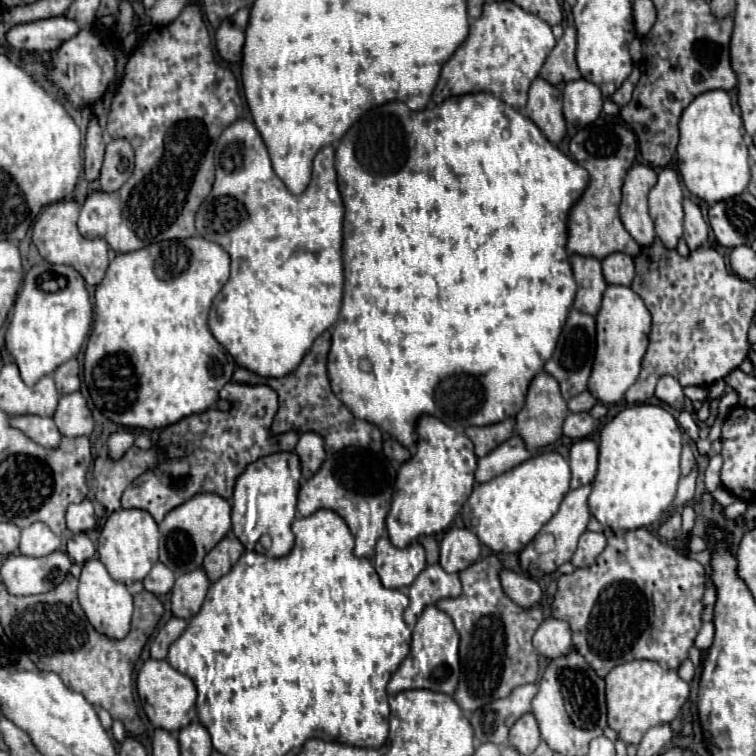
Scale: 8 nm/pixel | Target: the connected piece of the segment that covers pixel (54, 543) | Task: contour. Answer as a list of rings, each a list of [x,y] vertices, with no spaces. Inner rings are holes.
[[[33,522],[31,526],[21,530],[19,552],[23,556],[41,558],[41,556],[47,556],[47,554],[53,554],[55,550],[59,550],[59,544],[61,544],[59,536],[53,534],[47,524]]]

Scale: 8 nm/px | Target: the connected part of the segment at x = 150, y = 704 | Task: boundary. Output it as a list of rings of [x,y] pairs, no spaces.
[[[151,658],[141,666],[139,676],[137,676],[137,694],[139,694],[141,706],[143,706],[149,722],[155,728],[161,728],[167,732],[177,732],[195,718],[197,690],[193,686],[193,680],[187,678],[185,674],[177,672],[175,668],[171,668],[167,660]]]

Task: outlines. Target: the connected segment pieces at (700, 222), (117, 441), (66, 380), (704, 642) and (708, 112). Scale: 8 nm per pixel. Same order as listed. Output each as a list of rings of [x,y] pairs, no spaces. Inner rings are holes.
[[[689,198],[683,200],[683,210],[685,210],[685,218],[683,218],[683,238],[689,246],[689,250],[699,248],[701,244],[707,242],[707,234],[709,234],[709,226],[701,216],[701,210],[695,202],[691,202]]]
[[[115,432],[107,440],[107,454],[111,460],[123,458],[123,454],[133,446],[133,434],[131,432]]]
[[[71,358],[69,362],[61,364],[55,372],[53,372],[53,380],[57,384],[57,392],[59,394],[71,394],[79,390],[79,364],[75,358]]]
[[[711,622],[703,624],[701,630],[699,630],[699,634],[697,634],[697,638],[695,638],[695,646],[697,646],[699,650],[707,650],[707,648],[711,646],[711,642],[713,642],[713,634],[715,634],[713,624],[711,624]]]
[[[709,90],[699,94],[683,110],[679,120],[681,138],[677,144],[679,172],[687,190],[707,204],[733,198],[749,184],[749,156],[741,134],[741,124],[741,116],[733,112],[731,98],[725,90]]]

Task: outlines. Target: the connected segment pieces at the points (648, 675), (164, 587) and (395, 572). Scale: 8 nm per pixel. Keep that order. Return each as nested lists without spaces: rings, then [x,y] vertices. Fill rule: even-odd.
[[[633,660],[617,666],[607,674],[607,722],[625,744],[639,744],[643,734],[659,724],[669,724],[689,698],[689,684],[675,670],[667,670],[657,662]]]
[[[157,562],[157,564],[151,568],[151,572],[145,576],[145,580],[143,580],[145,588],[147,588],[149,592],[157,594],[157,596],[159,596],[159,594],[167,594],[167,592],[171,590],[173,582],[175,582],[175,574],[173,574],[171,570],[167,570],[167,566],[163,566],[161,562]]]
[[[383,536],[379,542],[377,542],[377,554],[375,554],[375,570],[381,578],[381,584],[385,588],[405,588],[409,586],[417,574],[425,568],[425,550],[419,542],[413,542],[409,544],[407,548],[395,548],[387,536]]]

